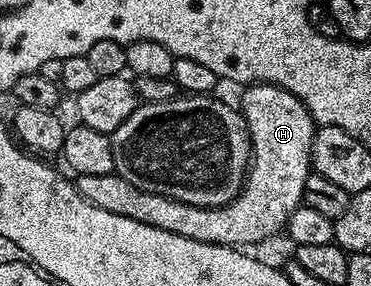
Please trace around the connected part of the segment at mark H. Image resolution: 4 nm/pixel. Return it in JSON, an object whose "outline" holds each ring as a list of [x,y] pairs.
{"outline":[[[251,83],[240,102],[242,118],[250,134],[250,166],[238,196],[222,207],[197,207],[158,193],[136,189],[132,181],[119,175],[99,173],[77,176],[76,186],[84,201],[92,201],[96,209],[116,213],[116,217],[132,217],[144,225],[188,237],[192,241],[221,243],[223,247],[249,248],[249,243],[262,243],[285,228],[288,217],[303,206],[304,185],[312,173],[310,150],[316,130],[314,118],[292,93],[271,83]]]}

